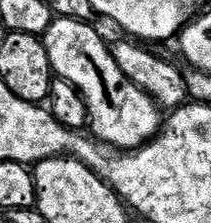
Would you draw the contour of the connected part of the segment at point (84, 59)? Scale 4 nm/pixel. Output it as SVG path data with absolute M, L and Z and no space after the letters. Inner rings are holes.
M56 17L42 35L49 52L51 69L56 75L78 88L87 105L89 130L102 145L119 152L137 150L150 142L161 129L160 107L137 84L133 84L117 68L110 45L94 30L91 22Z

